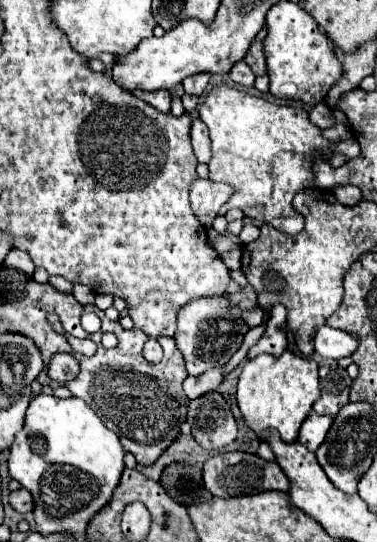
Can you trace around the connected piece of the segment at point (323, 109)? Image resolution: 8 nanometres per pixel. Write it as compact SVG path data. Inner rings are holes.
M326 103L314 105L308 115L310 115L310 123L314 123L314 125L320 127L320 129L330 129L330 127L334 127L334 123L336 123L336 119L334 119L334 115L330 113L330 109L328 109Z

